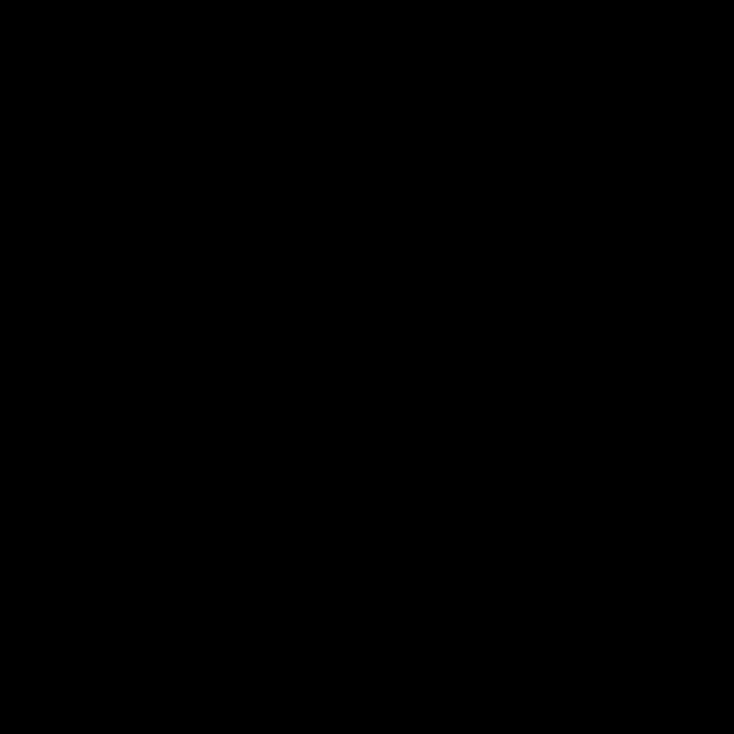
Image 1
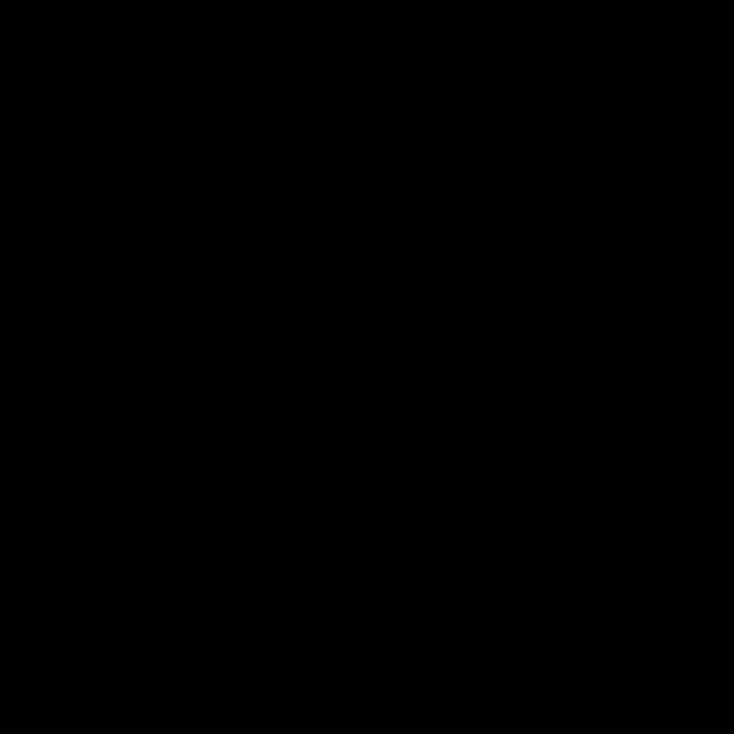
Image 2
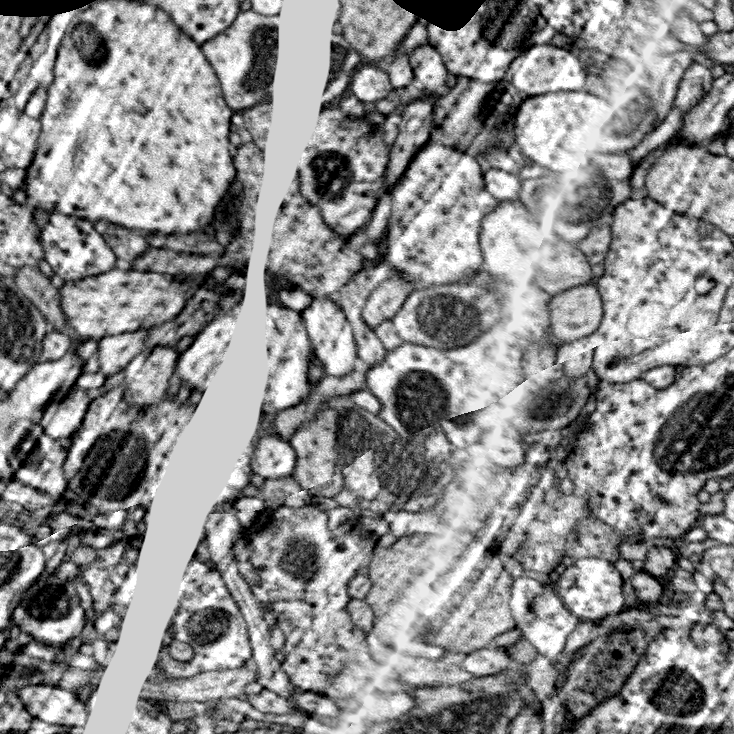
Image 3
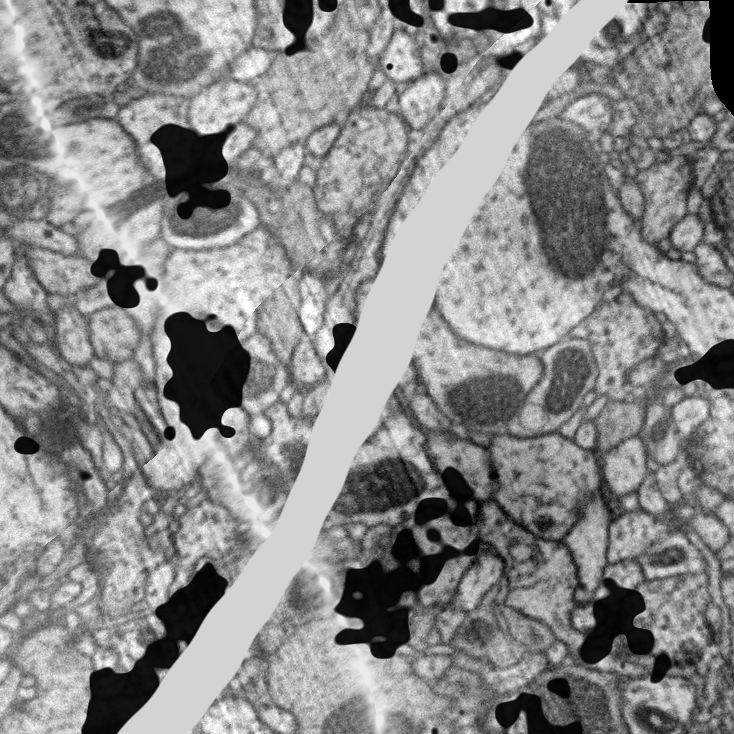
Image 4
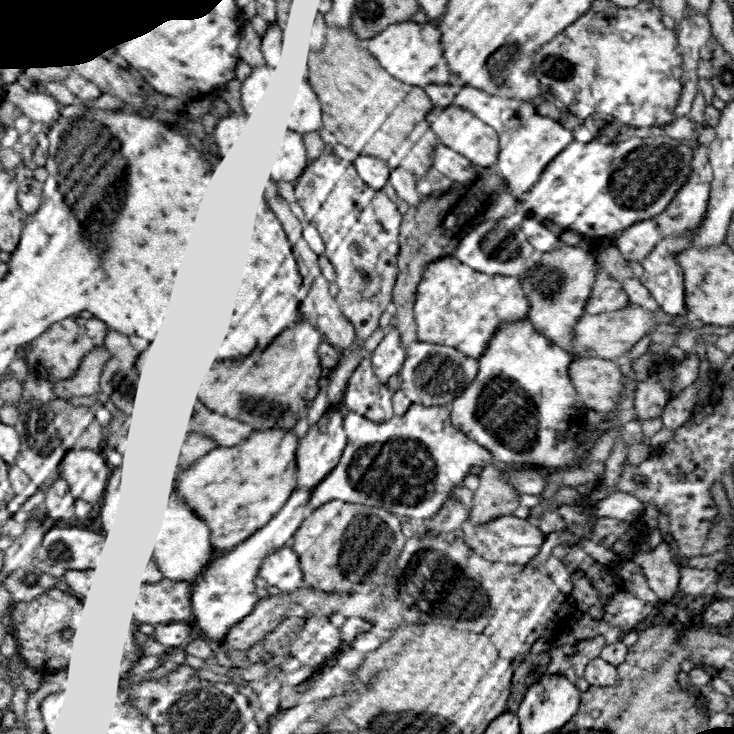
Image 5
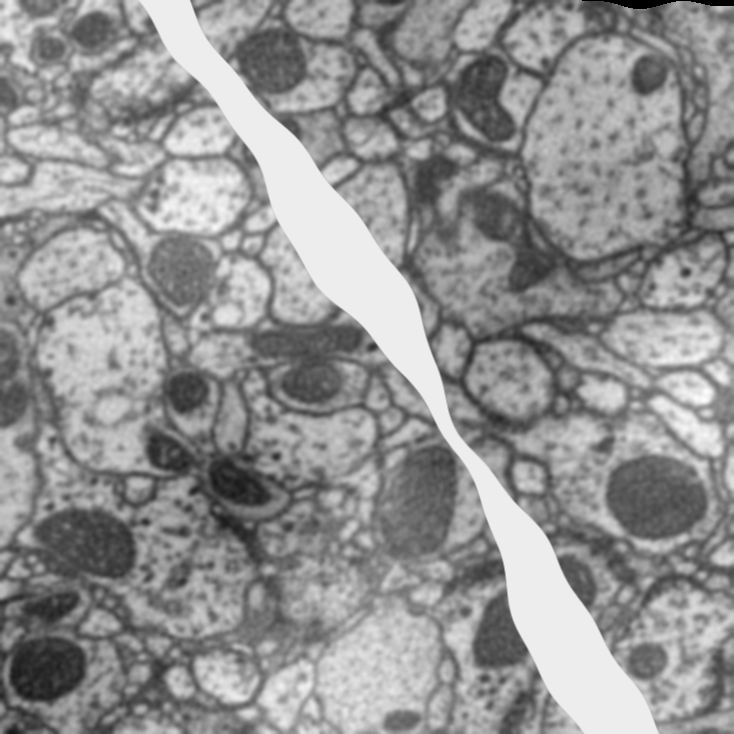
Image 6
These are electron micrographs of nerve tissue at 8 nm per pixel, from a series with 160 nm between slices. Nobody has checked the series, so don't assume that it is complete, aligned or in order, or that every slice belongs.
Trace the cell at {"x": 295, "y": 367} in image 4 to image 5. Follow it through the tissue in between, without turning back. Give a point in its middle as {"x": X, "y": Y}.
{"x": 387, "y": 359}

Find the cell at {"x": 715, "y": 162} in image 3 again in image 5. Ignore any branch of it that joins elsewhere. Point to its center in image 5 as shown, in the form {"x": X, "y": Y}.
{"x": 719, "y": 287}

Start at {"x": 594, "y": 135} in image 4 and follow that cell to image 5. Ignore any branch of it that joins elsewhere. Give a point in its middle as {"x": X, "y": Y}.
{"x": 39, "y": 107}

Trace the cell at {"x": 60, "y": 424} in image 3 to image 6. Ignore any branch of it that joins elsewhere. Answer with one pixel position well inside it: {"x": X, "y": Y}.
{"x": 706, "y": 438}

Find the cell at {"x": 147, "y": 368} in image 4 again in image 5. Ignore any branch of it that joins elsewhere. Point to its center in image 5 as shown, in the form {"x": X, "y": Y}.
{"x": 557, "y": 283}

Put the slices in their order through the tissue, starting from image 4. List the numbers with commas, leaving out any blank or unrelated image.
4, 5, 3, 6

